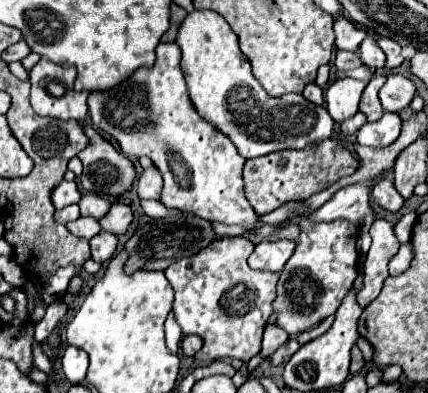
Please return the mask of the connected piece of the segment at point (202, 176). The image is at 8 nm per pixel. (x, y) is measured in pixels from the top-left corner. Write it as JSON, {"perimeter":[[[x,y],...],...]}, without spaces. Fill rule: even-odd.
{"perimeter":[[[161,42],[157,46],[157,62],[151,70],[139,68],[133,76],[109,92],[91,92],[87,104],[95,128],[113,136],[119,142],[123,154],[131,158],[149,156],[155,162],[165,182],[159,200],[169,208],[179,208],[199,218],[217,220],[223,224],[251,226],[249,234],[259,238],[269,238],[289,224],[299,226],[301,220],[349,220],[361,234],[365,234],[377,218],[377,212],[369,200],[369,186],[379,182],[383,176],[341,188],[317,212],[307,216],[297,216],[275,226],[259,224],[261,216],[253,212],[251,204],[245,200],[245,186],[241,176],[245,158],[239,156],[237,148],[233,148],[231,140],[223,132],[217,132],[213,124],[195,112],[187,94],[185,76],[181,72],[181,50],[177,42]]]}

